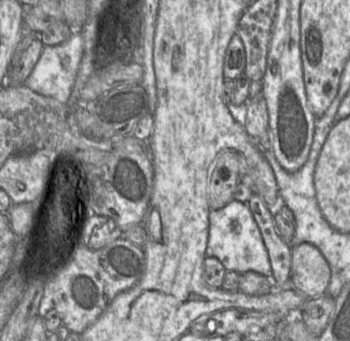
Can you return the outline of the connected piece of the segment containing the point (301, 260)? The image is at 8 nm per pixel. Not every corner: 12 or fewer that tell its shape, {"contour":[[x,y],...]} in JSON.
{"contour":[[310,243],[292,247],[291,286],[327,294],[329,263]]}

